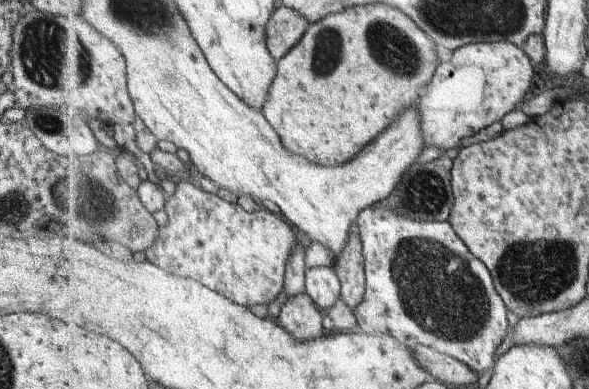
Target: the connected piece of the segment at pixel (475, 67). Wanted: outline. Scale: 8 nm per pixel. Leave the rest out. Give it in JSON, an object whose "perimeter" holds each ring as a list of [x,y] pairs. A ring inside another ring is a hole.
{"perimeter":[[[478,42],[462,46],[453,52],[451,59],[438,66],[433,80],[422,92],[419,102],[419,116],[426,147],[434,146],[440,152],[460,147],[459,141],[473,137],[482,129],[500,122],[510,111],[519,108],[534,79],[533,61],[514,42]]]}

